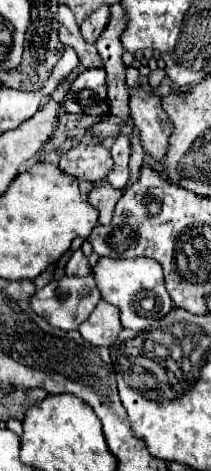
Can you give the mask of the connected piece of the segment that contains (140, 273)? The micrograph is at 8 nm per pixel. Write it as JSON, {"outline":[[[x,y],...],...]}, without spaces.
{"outline":[[[100,258],[100,262],[94,268],[94,278],[98,284],[98,290],[102,298],[114,306],[120,308],[120,318],[124,328],[144,330],[162,316],[166,316],[174,304],[164,288],[164,276],[162,266],[150,258],[130,258],[130,260],[112,260],[112,258]]]}

